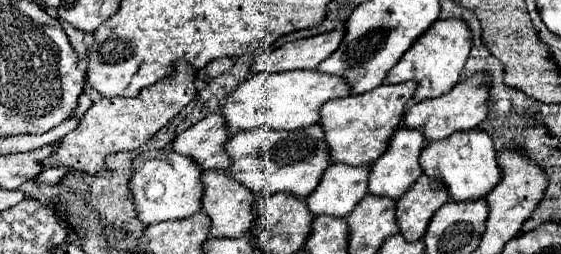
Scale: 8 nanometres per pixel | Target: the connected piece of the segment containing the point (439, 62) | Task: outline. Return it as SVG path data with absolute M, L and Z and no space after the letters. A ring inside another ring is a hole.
M448 18L448 20L436 20L426 34L422 34L410 50L398 60L396 66L390 68L386 76L386 84L400 84L406 80L414 80L418 86L414 90L414 100L422 102L428 98L442 96L444 92L450 92L454 84L458 84L460 74L464 70L466 58L472 48L472 38L470 38L470 28L458 20L458 18Z

